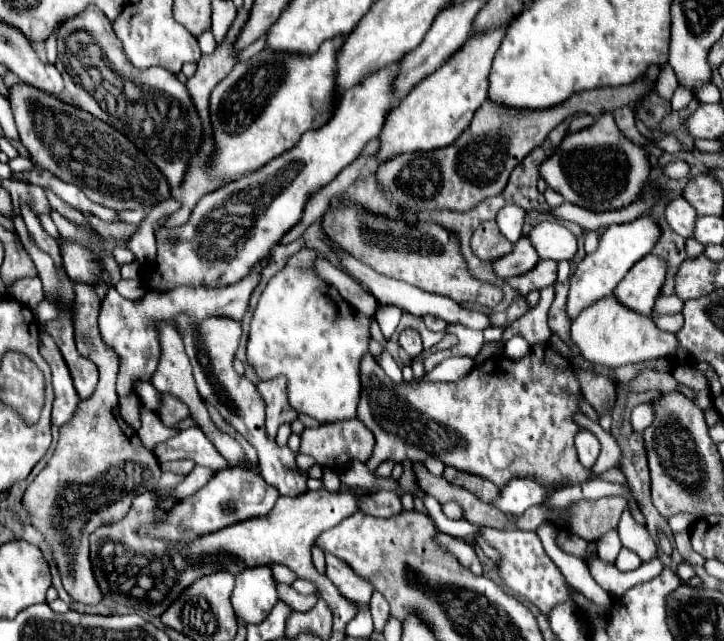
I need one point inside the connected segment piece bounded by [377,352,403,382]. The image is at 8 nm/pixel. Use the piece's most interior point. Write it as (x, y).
(385, 361)

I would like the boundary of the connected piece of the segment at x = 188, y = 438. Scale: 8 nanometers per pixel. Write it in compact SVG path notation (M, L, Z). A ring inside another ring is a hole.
M195 426L179 432L171 440L159 444L155 448L155 456L159 458L159 462L171 462L171 460L189 458L189 460L193 460L199 466L211 468L213 472L229 468L225 458L221 458L221 454L215 450L215 446Z

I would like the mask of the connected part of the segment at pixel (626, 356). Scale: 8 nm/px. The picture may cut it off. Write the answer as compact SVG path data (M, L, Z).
M611 294L609 298L601 298L601 302L587 306L571 326L573 342L579 346L581 354L595 364L603 364L607 368L617 368L623 364L637 364L645 360L661 358L669 352L675 352L677 338L675 334L657 330L653 320L643 314L635 314L627 306L621 306L617 298Z

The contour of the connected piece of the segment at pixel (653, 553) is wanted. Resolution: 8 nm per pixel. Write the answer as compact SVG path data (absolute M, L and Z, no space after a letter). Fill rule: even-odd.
M625 510L625 514L621 516L619 522L619 540L623 544L623 548L633 550L643 562L651 562L653 558L657 558L657 546L653 542L653 538L649 536L647 528L639 526L629 510Z

